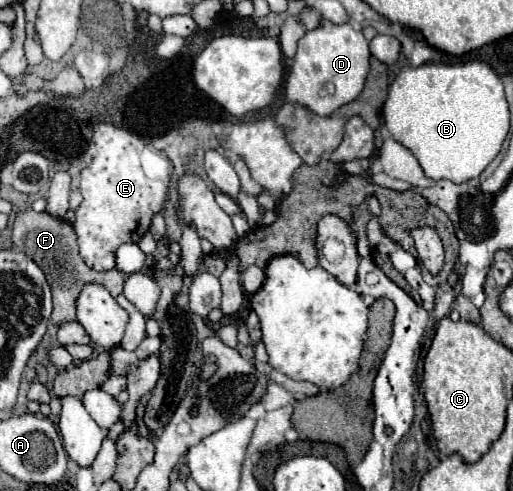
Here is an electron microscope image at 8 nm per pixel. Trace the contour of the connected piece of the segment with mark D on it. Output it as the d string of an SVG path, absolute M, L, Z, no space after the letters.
M325 21L321 27L307 31L299 41L295 63L283 87L283 101L301 105L321 117L331 115L363 91L369 73L369 57L369 41L357 27L351 23L333 25Z

